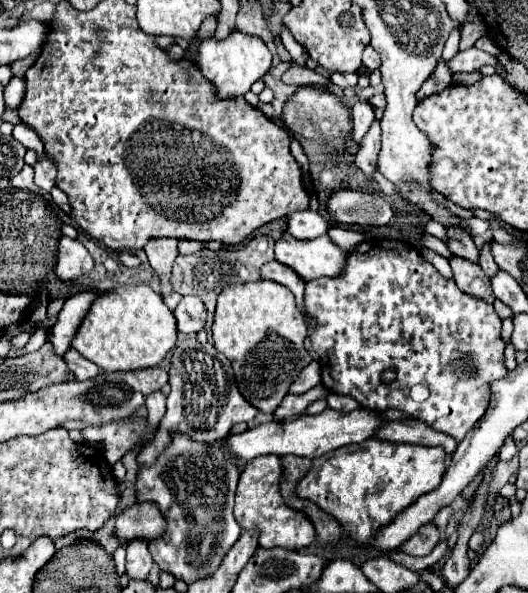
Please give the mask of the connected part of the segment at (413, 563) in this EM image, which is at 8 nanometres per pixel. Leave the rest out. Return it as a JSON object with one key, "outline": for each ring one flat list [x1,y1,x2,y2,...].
{"outline":[[440,541,440,543,434,547,434,551,428,553,426,557,410,557,410,555,400,553,400,551,392,551,392,559,394,559,396,563,408,567,410,571,416,571,416,573,418,573,418,571,424,571,424,569,432,567,432,565,446,553,446,549,448,549,446,541]]}

